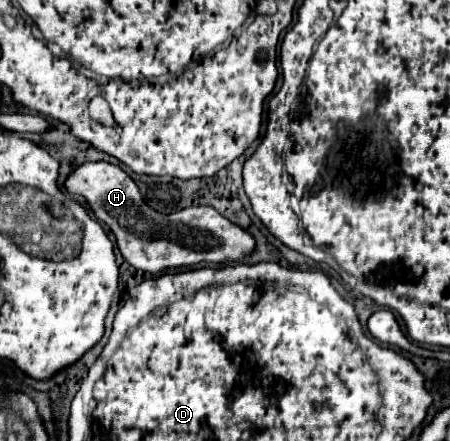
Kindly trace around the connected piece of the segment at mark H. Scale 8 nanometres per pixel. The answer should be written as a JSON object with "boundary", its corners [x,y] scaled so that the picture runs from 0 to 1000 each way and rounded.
{"boundary":[[[191,367],[191,372],[173,376],[151,399],[147,426],[160,440],[187,444],[191,458],[200,463],[200,472],[209,476],[213,494],[222,503],[236,503],[236,512],[258,535],[258,549],[262,549],[262,562],[267,562],[276,590],[284,599],[293,599],[302,612],[316,612],[316,617],[329,617],[329,621],[351,621],[369,608],[427,603],[427,599],[440,599],[440,594],[489,599],[489,594],[502,594],[502,590],[529,590],[529,585],[556,576],[564,567],[564,553],[569,553],[564,540],[547,522],[507,503],[471,467],[422,467],[422,472],[409,472],[409,476],[396,476],[396,481],[382,481],[382,485],[356,485],[356,481],[338,476],[320,458],[302,413],[267,376],[244,372],[244,367]]]}

